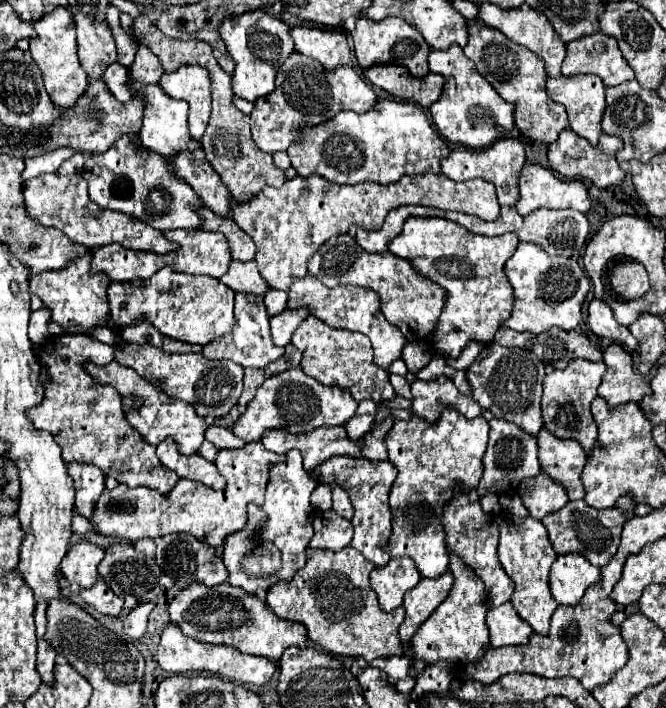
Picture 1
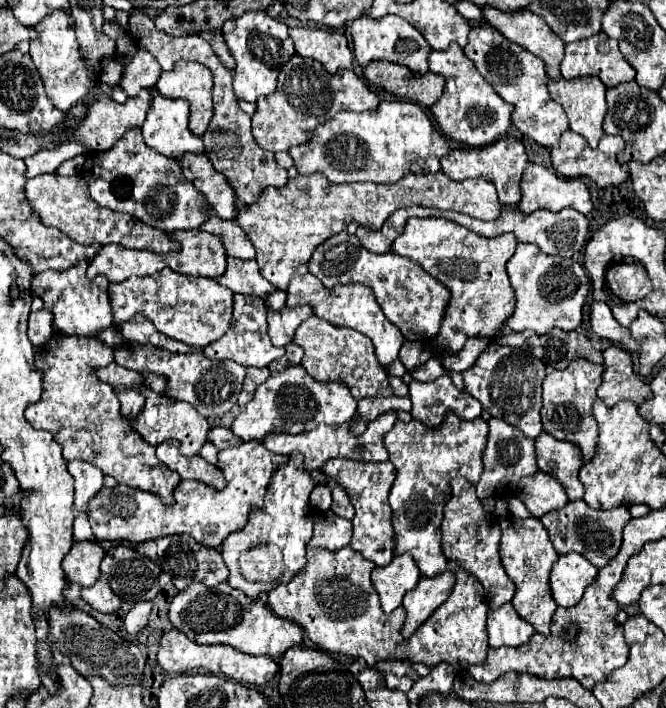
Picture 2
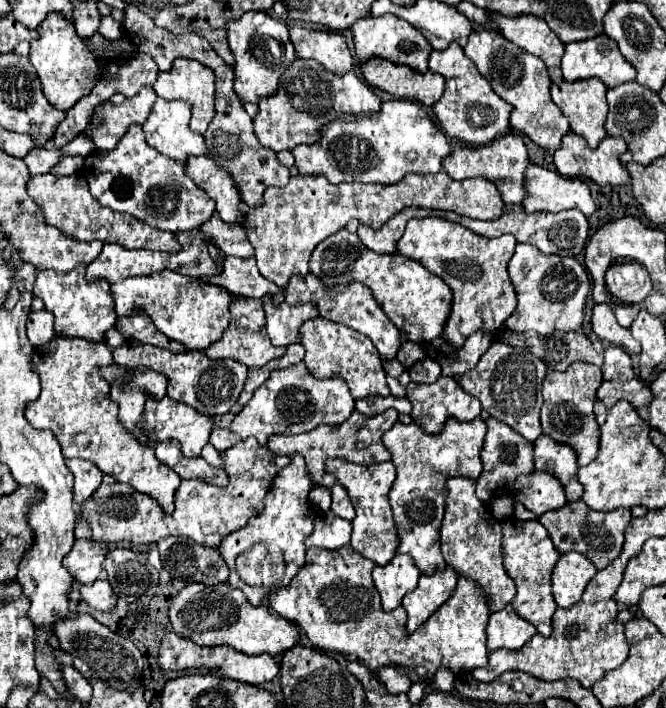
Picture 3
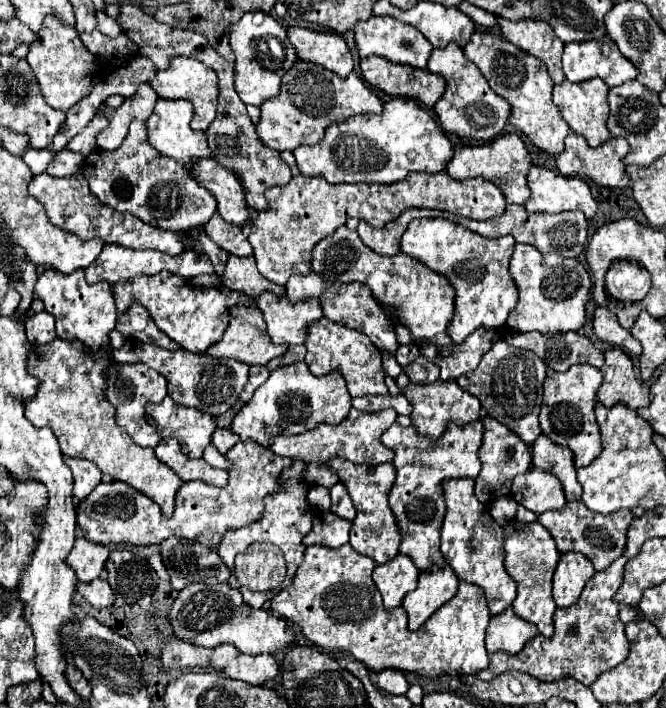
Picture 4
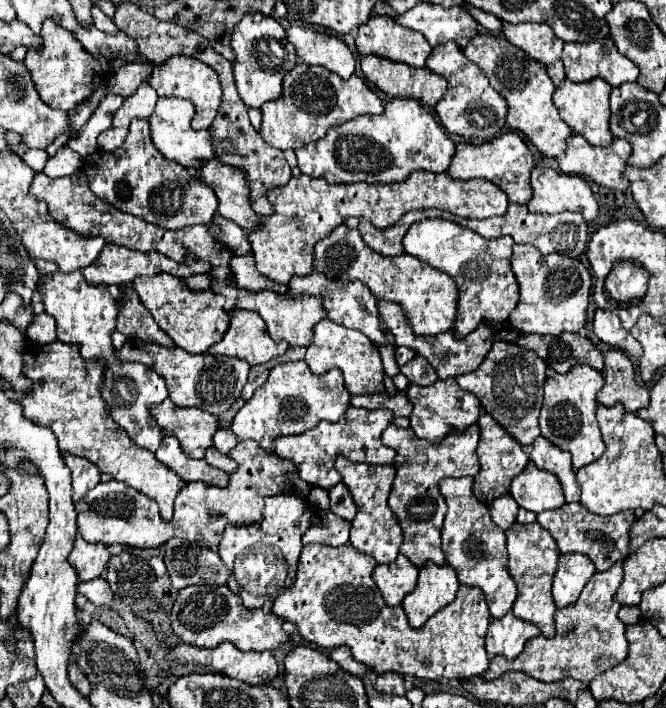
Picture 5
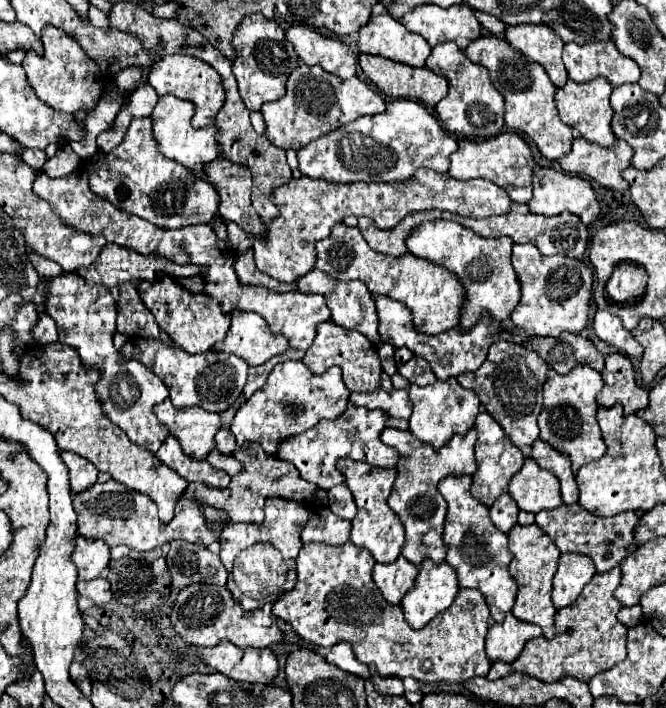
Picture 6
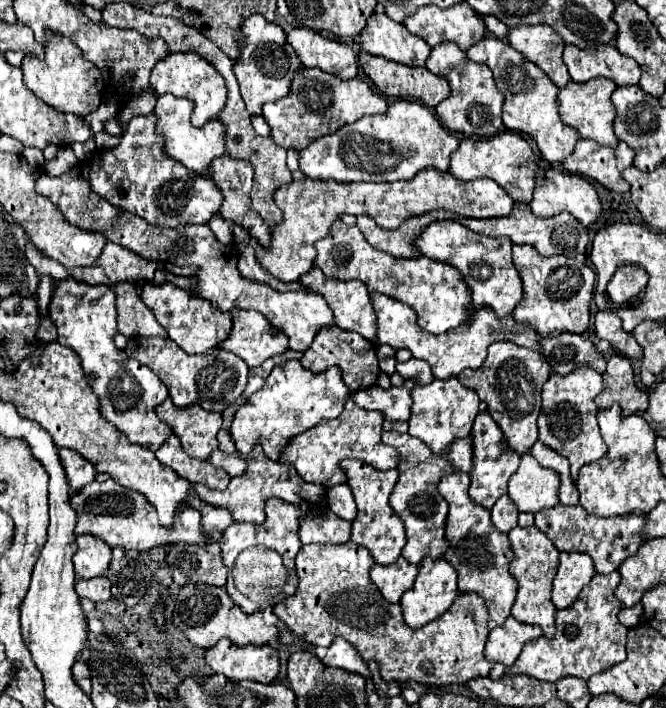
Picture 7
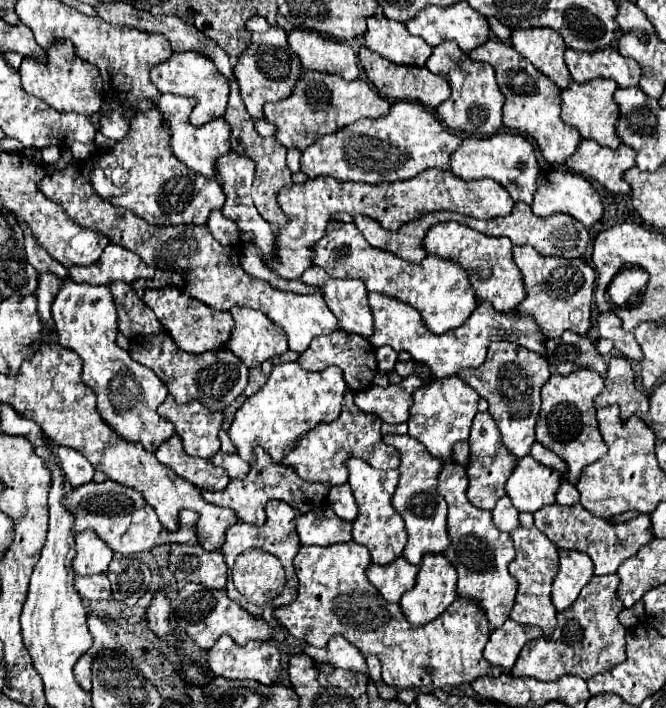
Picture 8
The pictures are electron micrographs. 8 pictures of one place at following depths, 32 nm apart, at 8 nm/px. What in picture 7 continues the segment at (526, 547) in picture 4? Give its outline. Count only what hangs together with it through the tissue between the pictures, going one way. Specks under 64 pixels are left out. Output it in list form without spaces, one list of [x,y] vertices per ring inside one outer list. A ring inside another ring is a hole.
[[[516,526],[508,534],[508,538],[514,550],[514,560],[510,562],[510,574],[518,580],[518,596],[512,606],[512,616],[524,624],[540,626],[544,636],[552,638],[554,626],[556,626],[554,622],[556,608],[550,600],[550,592],[552,592],[552,580],[558,570],[558,548],[536,526],[530,526],[530,528]]]

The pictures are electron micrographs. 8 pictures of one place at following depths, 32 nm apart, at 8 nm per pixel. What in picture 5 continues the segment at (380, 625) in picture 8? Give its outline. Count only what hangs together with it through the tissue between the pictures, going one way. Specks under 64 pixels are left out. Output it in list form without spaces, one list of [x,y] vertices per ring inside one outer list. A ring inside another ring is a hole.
[[[308,544],[300,552],[298,578],[292,588],[284,590],[272,606],[272,612],[282,620],[292,622],[304,640],[320,646],[320,648],[336,648],[340,644],[350,646],[354,658],[368,668],[376,670],[376,674],[396,672],[400,676],[414,676],[420,680],[466,680],[478,674],[484,674],[490,666],[488,654],[484,650],[484,636],[490,624],[488,604],[480,588],[464,588],[460,586],[458,596],[452,604],[432,616],[422,628],[414,630],[408,626],[406,614],[401,606],[390,607],[384,604],[380,590],[372,580],[372,570],[376,560],[370,554],[358,552],[352,544],[344,546],[326,546],[326,544]]]

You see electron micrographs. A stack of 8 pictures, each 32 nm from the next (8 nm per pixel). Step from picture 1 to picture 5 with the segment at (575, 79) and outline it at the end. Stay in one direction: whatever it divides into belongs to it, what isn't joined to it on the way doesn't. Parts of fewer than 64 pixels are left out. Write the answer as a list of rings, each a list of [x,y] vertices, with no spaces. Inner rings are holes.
[[[594,78],[590,82],[582,82],[576,84],[572,80],[566,80],[562,86],[556,88],[554,92],[554,104],[560,112],[560,118],[572,128],[576,130],[580,136],[584,136],[590,144],[596,146],[610,146],[614,136],[610,132],[610,106],[608,106],[608,96],[610,96],[612,86],[608,82],[604,82],[602,78]]]

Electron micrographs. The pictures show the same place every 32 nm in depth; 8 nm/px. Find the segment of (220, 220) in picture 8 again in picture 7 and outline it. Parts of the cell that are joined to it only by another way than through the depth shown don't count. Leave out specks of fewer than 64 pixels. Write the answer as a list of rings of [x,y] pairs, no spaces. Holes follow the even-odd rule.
[[[214,214],[210,218],[208,226],[212,228],[212,232],[214,232],[214,236],[216,236],[218,242],[222,242],[222,244],[234,244],[234,234],[232,234],[234,222],[232,220],[226,220],[220,214]]]

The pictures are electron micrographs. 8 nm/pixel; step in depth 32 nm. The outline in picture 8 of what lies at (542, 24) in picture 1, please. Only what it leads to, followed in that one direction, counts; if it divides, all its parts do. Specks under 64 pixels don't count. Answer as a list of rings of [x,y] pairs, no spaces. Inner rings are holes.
[[[550,28],[514,30],[512,46],[518,54],[530,60],[544,76],[548,76],[562,90],[570,84],[570,72],[564,64],[564,40]]]

